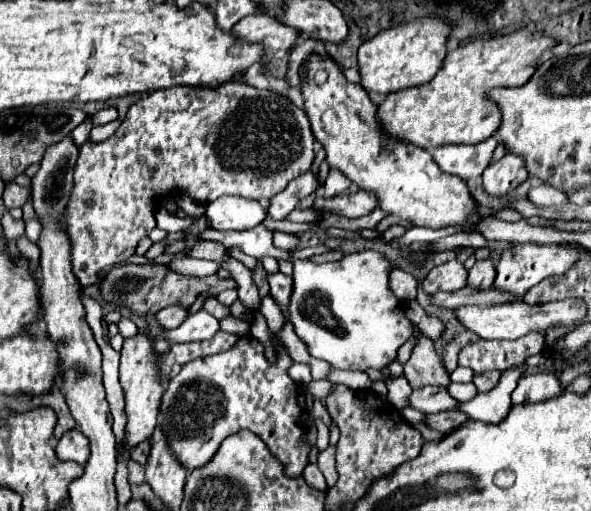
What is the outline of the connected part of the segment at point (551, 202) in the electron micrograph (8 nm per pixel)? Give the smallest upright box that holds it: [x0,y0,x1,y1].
[528,183,570,207]

